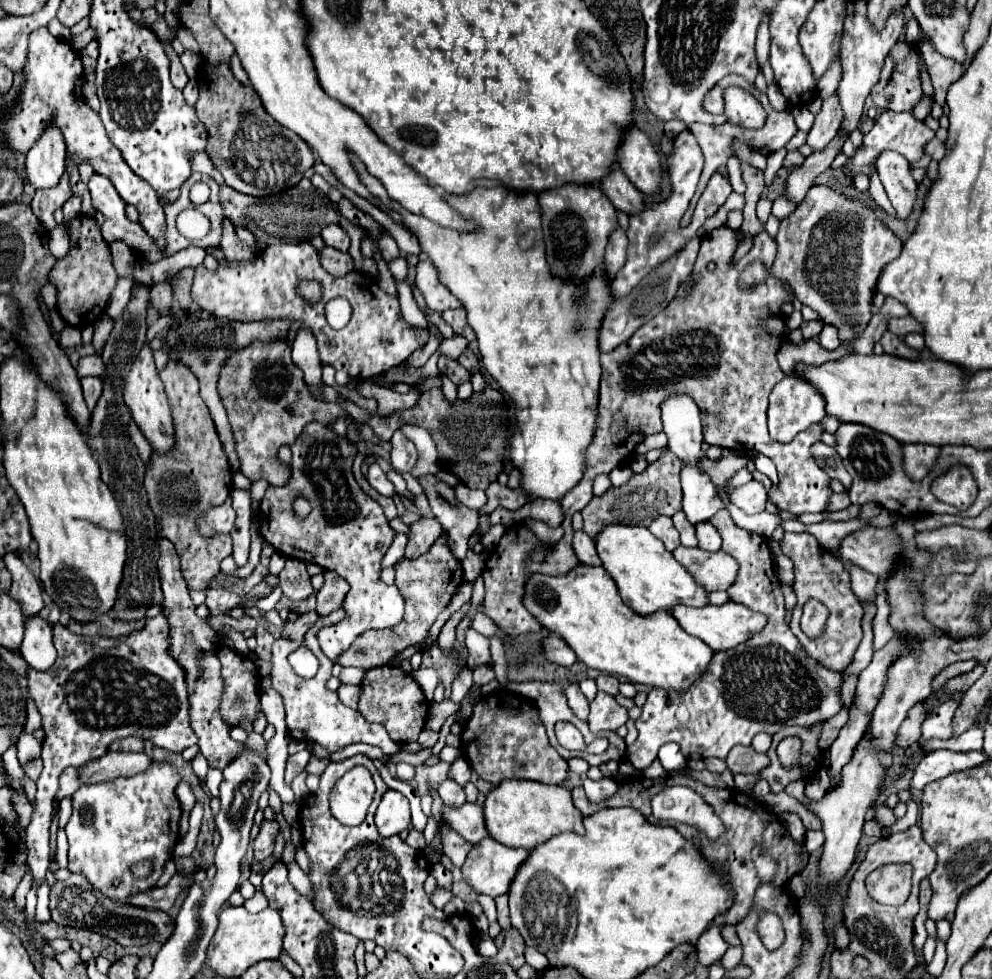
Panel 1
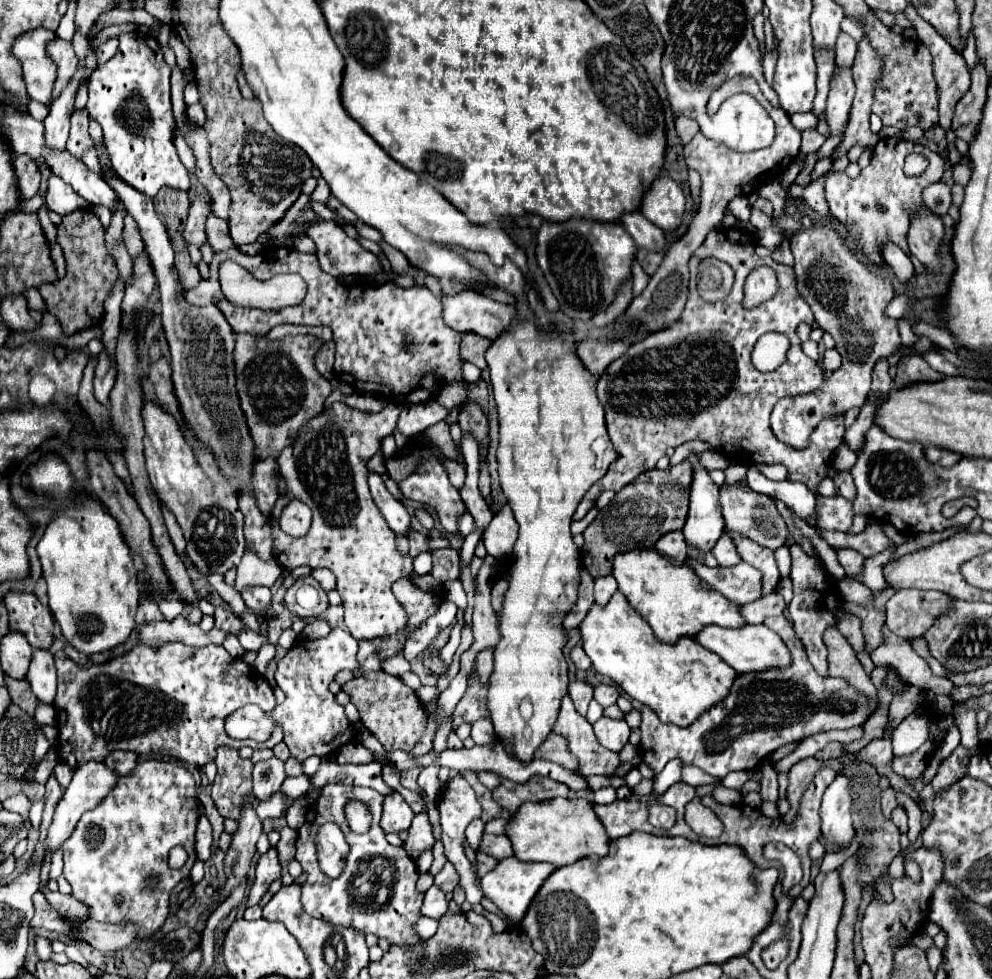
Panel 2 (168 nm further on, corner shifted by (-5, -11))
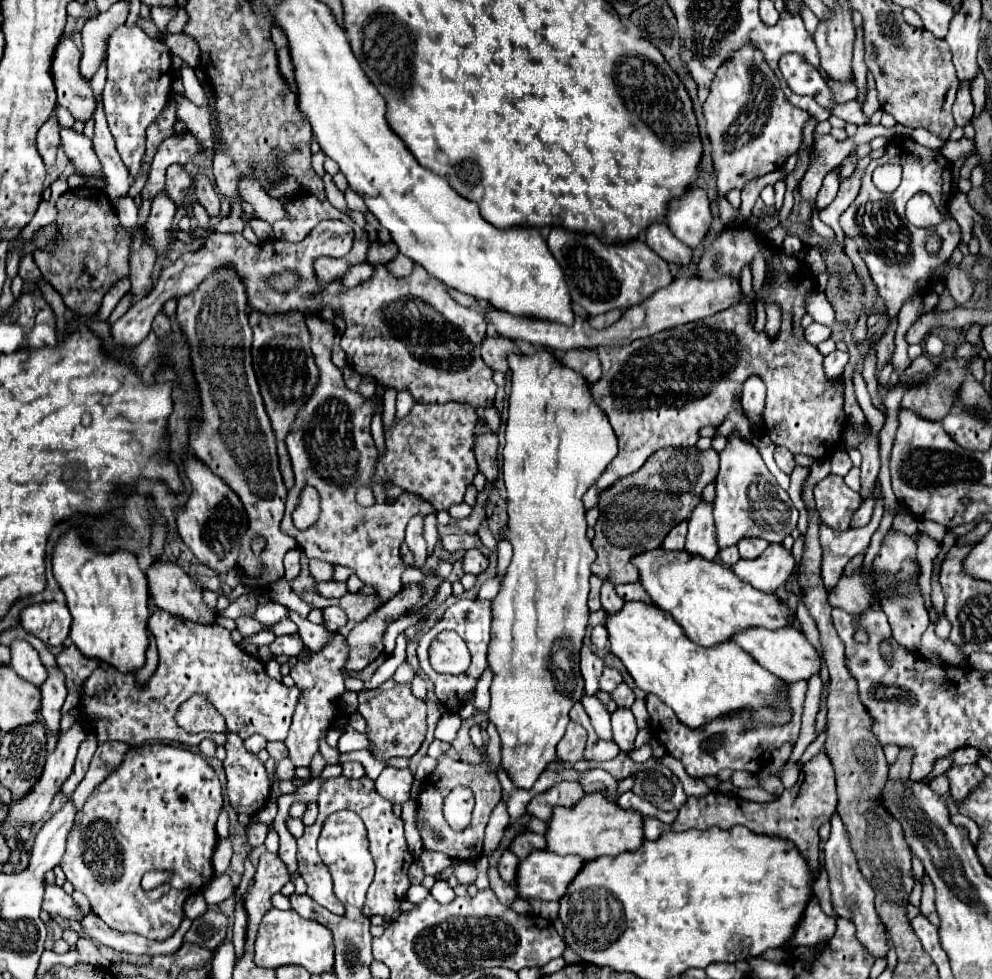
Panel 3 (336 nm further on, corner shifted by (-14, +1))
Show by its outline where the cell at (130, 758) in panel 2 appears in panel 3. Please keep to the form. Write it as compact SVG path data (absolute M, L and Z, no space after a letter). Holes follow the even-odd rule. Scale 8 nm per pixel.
M124 742L98 744L98 750L96 750L92 762L90 762L90 768L88 768L84 780L78 784L76 792L70 798L76 804L78 810L84 806L84 802L92 794L92 790L122 764L122 758L128 750L130 750L130 746L126 746Z

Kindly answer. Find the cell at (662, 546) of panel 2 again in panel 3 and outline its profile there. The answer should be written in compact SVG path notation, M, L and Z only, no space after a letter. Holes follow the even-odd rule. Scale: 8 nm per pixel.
M680 522L678 526L674 526L674 530L670 530L670 534L664 538L662 548L664 550L682 550L686 544L686 532L688 532L688 522Z

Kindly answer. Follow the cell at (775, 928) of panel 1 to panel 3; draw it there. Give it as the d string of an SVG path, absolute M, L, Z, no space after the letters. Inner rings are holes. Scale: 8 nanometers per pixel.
M822 750L810 762L806 762L802 766L800 780L790 790L784 790L776 802L758 804L758 802L744 800L736 794L722 794L722 792L714 790L706 796L688 796L686 806L680 808L678 818L672 824L664 824L658 818L644 816L642 828L644 828L644 836L648 840L656 840L658 834L662 834L662 830L682 832L688 828L708 830L714 826L732 828L734 824L742 824L748 830L752 830L754 834L766 834L772 838L782 838L782 840L794 842L796 848L800 850L800 854L804 856L804 860L810 868L810 874L814 876L814 872L820 870L818 828L830 820L834 810L836 810L836 774L834 774L834 766L832 766L828 754Z

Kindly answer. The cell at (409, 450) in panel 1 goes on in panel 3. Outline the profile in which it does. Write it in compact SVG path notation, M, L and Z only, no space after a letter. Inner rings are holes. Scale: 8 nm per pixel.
M398 392L398 402L396 402L396 418L404 418L406 414L410 414L414 406L414 398L410 392Z

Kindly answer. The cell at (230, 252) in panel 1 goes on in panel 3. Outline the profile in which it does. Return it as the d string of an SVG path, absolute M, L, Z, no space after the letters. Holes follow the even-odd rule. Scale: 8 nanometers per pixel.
M198 174L194 188L196 188L194 190L196 200L206 208L206 212L210 214L210 218L218 220L220 218L220 196L218 196L214 184L210 182L210 178L204 176L204 174Z

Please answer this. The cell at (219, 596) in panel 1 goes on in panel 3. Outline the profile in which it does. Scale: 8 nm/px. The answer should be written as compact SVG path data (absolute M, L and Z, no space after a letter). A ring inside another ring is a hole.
M240 616L240 618L236 618L236 628L240 630L242 636L250 636L254 632L260 632L264 626L258 620L250 618L250 616Z

